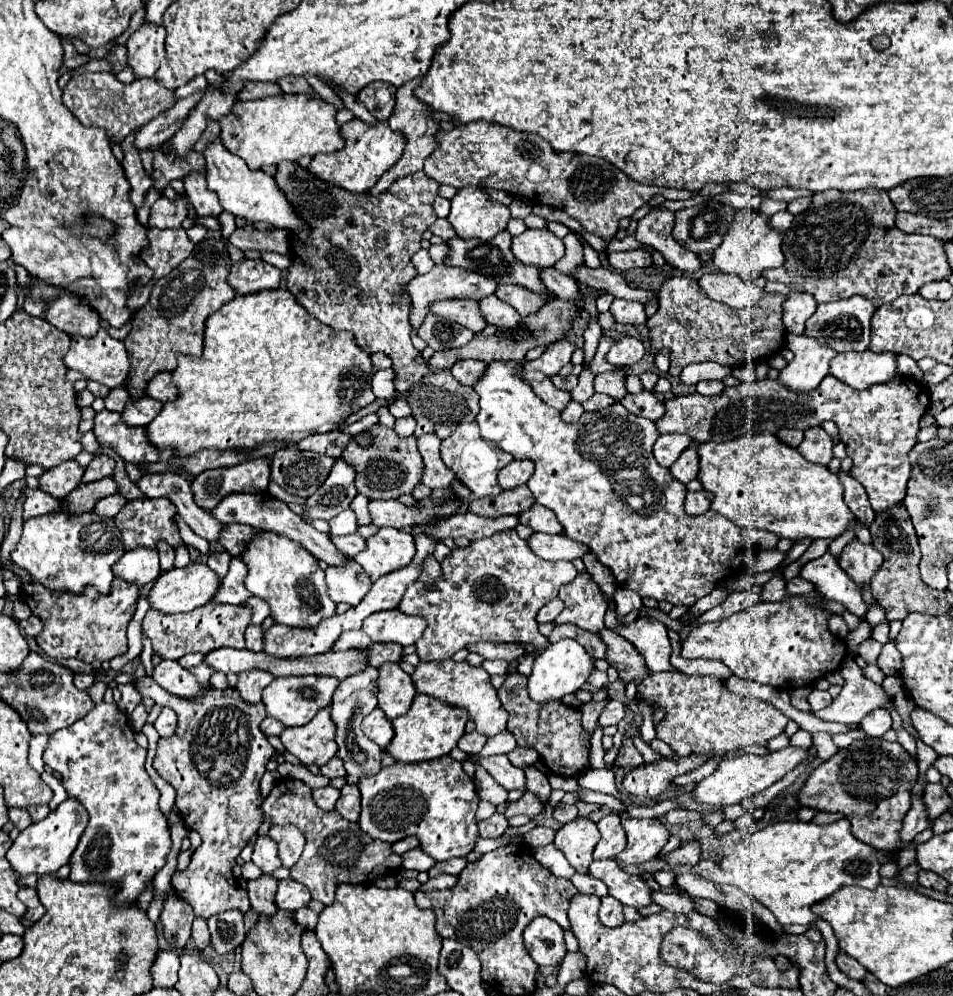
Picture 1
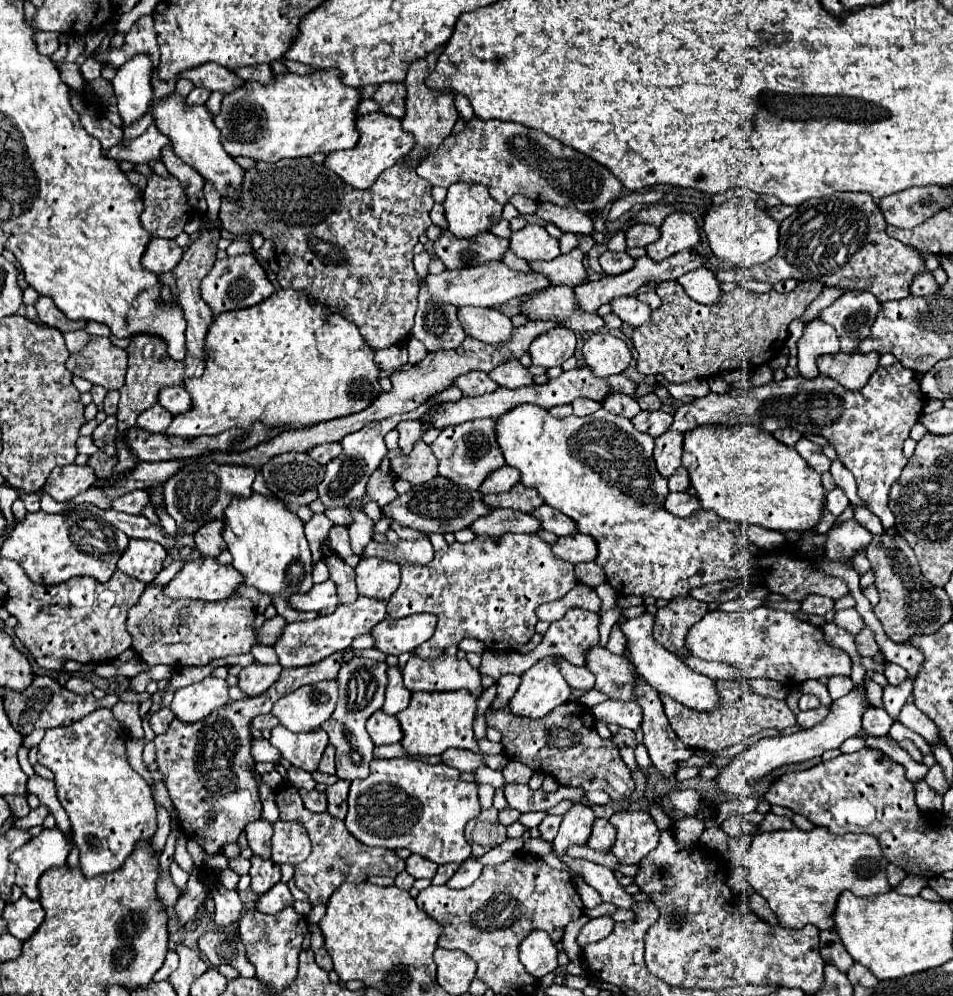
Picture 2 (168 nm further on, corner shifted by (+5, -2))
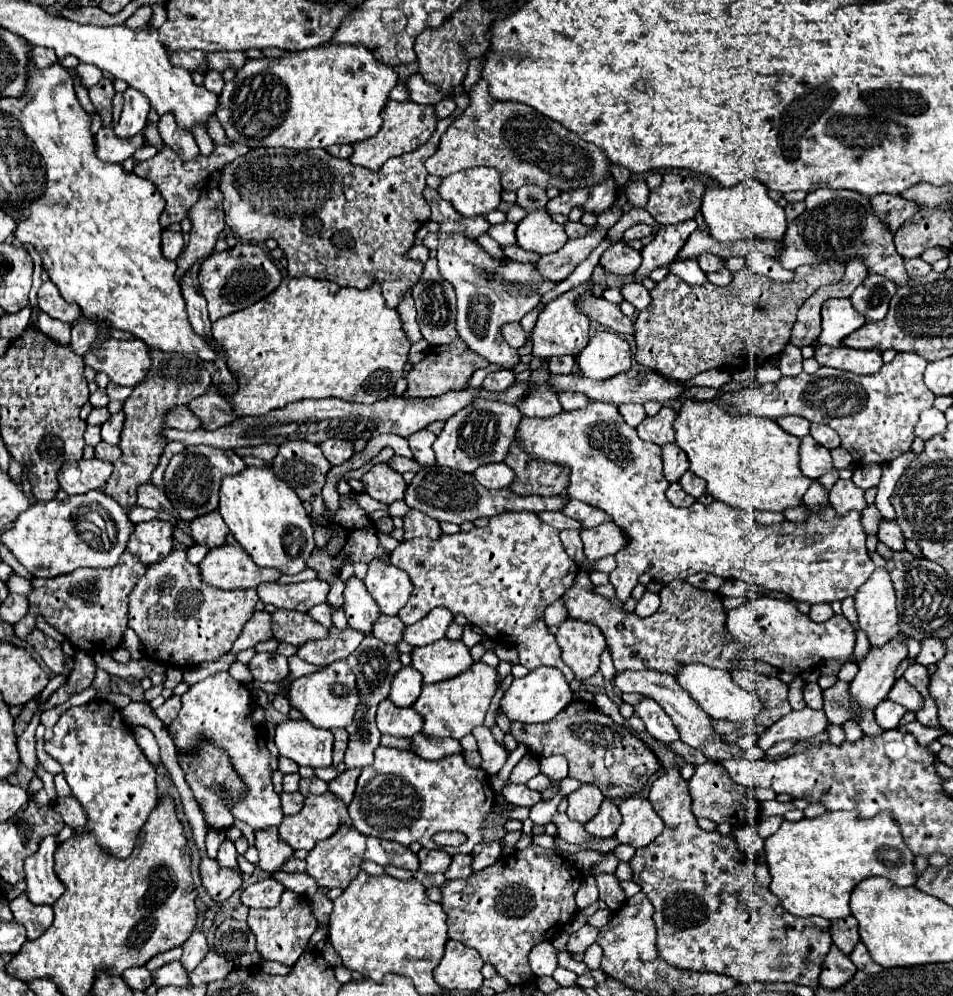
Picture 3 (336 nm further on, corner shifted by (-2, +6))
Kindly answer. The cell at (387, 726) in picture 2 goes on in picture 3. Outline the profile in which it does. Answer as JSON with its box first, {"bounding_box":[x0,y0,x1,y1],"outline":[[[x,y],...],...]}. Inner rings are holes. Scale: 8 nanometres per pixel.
{"bounding_box":[376,700,422,738],"outline":[[[382,700],[376,712],[376,724],[382,734],[396,738],[412,738],[422,728],[422,716],[412,708],[396,708],[390,700]]]}

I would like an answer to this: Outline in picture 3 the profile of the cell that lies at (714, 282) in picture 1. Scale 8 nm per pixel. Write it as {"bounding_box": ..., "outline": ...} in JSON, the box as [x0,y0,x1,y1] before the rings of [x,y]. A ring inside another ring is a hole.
{"bounding_box":[668,260,708,286],"outline":[[[676,260],[674,264],[668,266],[672,274],[680,276],[686,284],[692,284],[692,286],[700,286],[700,284],[706,284],[708,278],[706,278],[706,272],[700,268],[700,264],[696,260]]]}

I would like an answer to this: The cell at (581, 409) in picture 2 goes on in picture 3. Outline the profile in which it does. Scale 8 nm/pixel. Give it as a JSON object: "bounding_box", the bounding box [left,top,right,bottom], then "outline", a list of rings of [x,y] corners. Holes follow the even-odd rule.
{"bounding_box":[558,392,588,410],"outline":[[[558,392],[558,398],[562,402],[564,410],[580,410],[588,406],[588,396],[580,394],[580,392]]]}

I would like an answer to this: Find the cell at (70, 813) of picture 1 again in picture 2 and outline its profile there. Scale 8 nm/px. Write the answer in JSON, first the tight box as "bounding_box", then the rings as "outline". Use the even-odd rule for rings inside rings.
{"bounding_box":[11,830,71,900],"outline":[[[41,830],[29,844],[17,848],[11,854],[11,860],[17,864],[17,886],[25,892],[27,898],[39,900],[39,878],[45,870],[63,866],[67,854],[71,852],[71,840],[59,830]]]}

